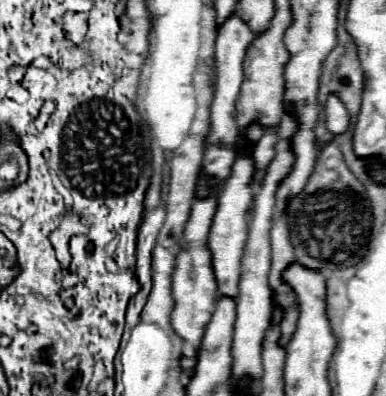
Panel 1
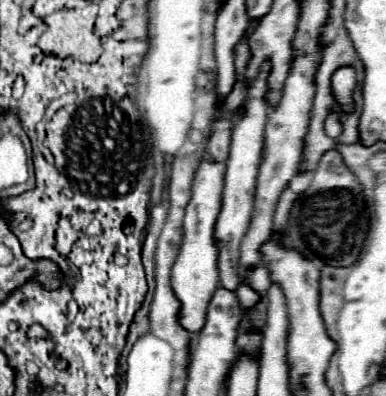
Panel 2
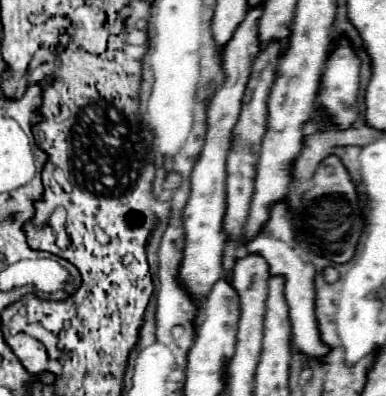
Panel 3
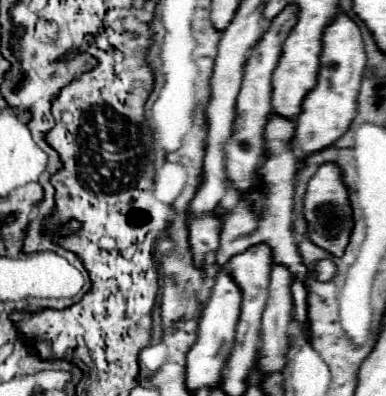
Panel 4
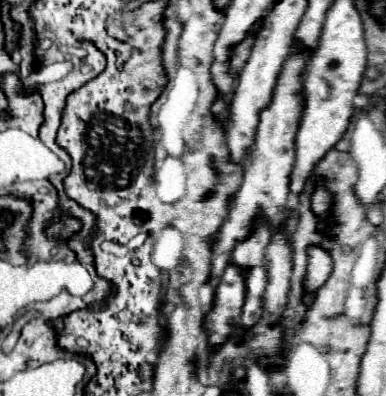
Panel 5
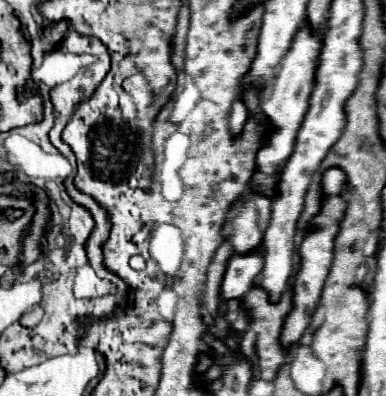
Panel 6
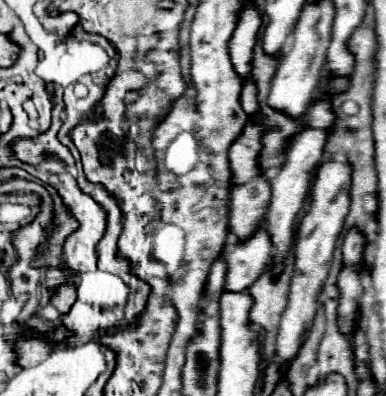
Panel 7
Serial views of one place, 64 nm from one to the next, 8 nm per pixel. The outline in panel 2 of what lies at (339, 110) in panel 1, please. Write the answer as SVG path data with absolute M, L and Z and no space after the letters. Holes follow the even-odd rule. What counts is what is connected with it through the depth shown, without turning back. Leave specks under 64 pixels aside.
M338 112L338 114L330 114L330 116L326 118L326 134L332 136L332 138L336 138L336 136L340 136L340 132L342 132L340 112Z

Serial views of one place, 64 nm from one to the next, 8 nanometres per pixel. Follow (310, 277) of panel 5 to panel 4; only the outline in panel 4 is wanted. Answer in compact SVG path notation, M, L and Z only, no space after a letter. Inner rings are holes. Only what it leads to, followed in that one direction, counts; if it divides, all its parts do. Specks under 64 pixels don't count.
M318 260L316 266L314 266L314 272L316 272L316 280L326 282L326 280L334 278L334 274L336 274L336 266L334 266L332 260Z

